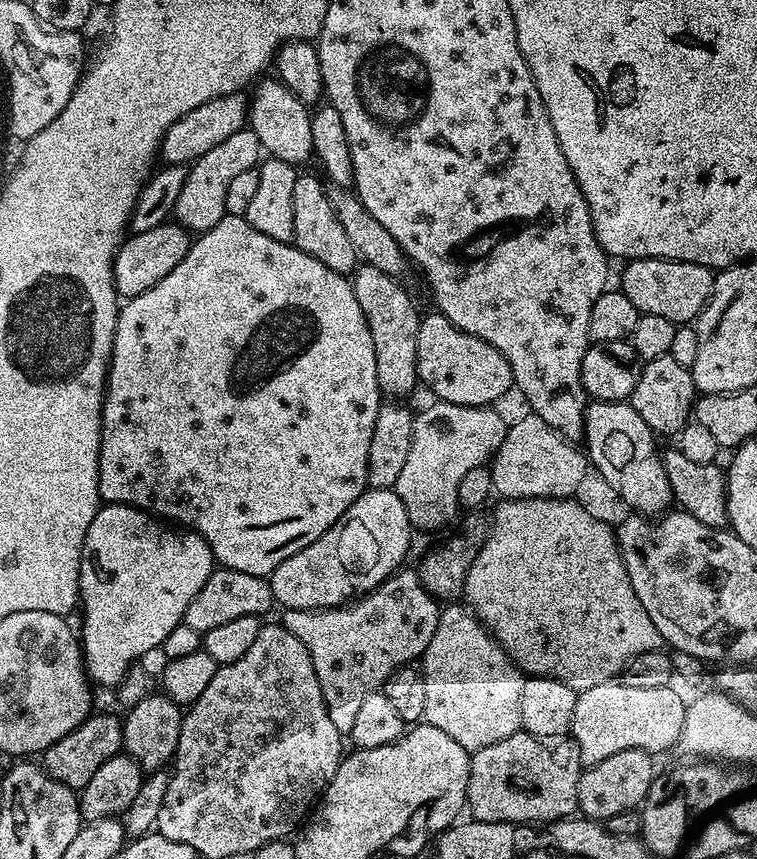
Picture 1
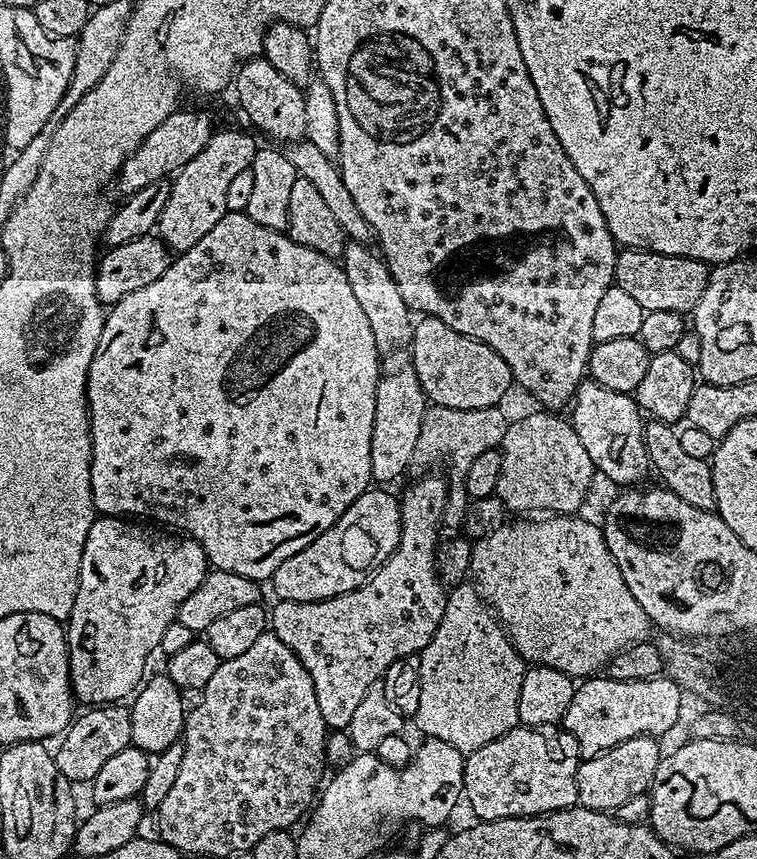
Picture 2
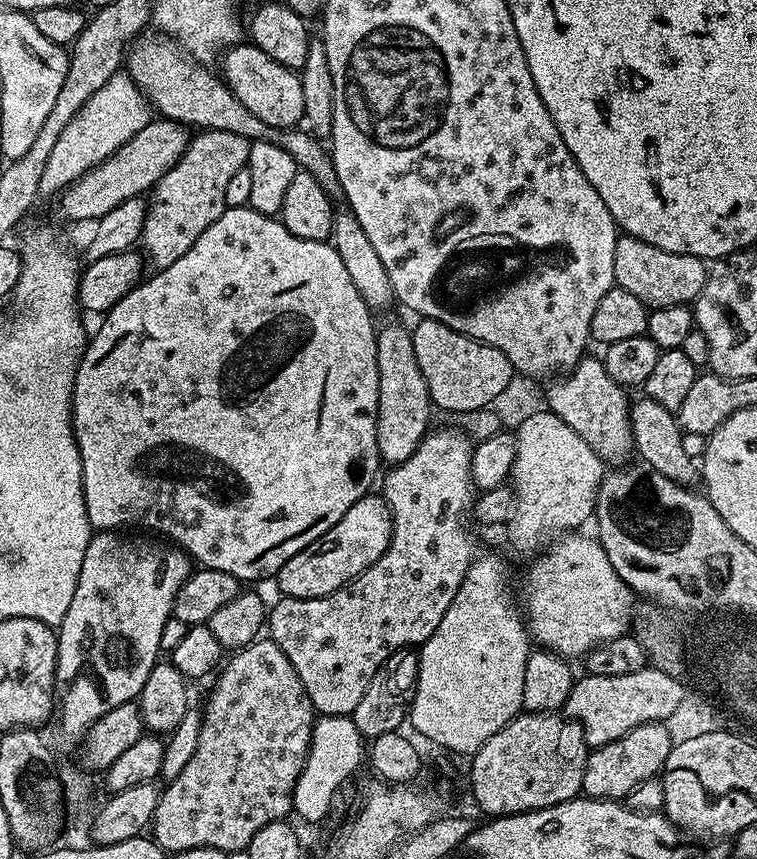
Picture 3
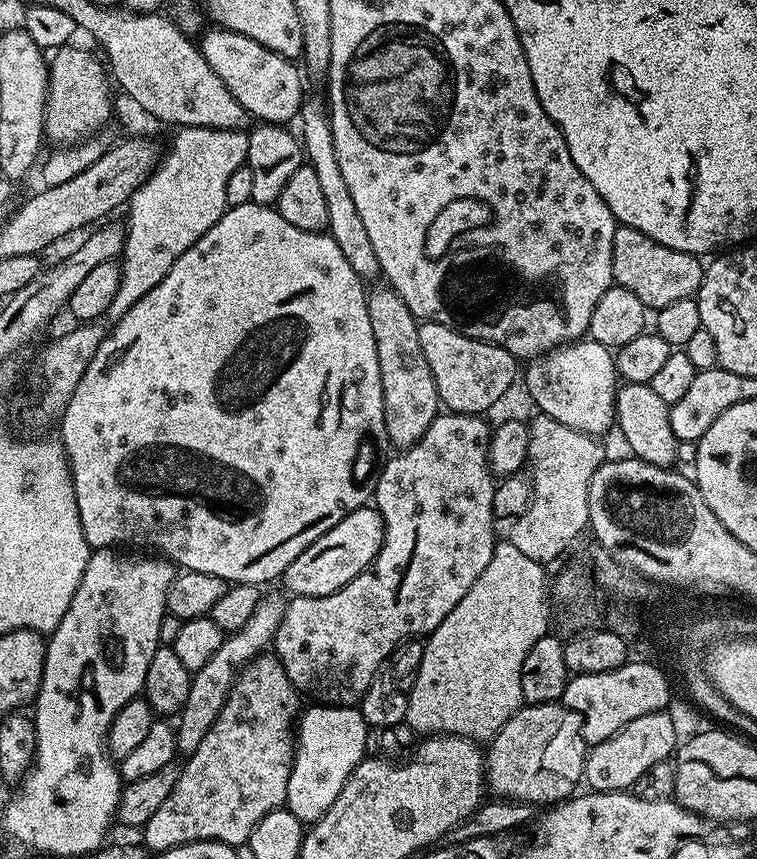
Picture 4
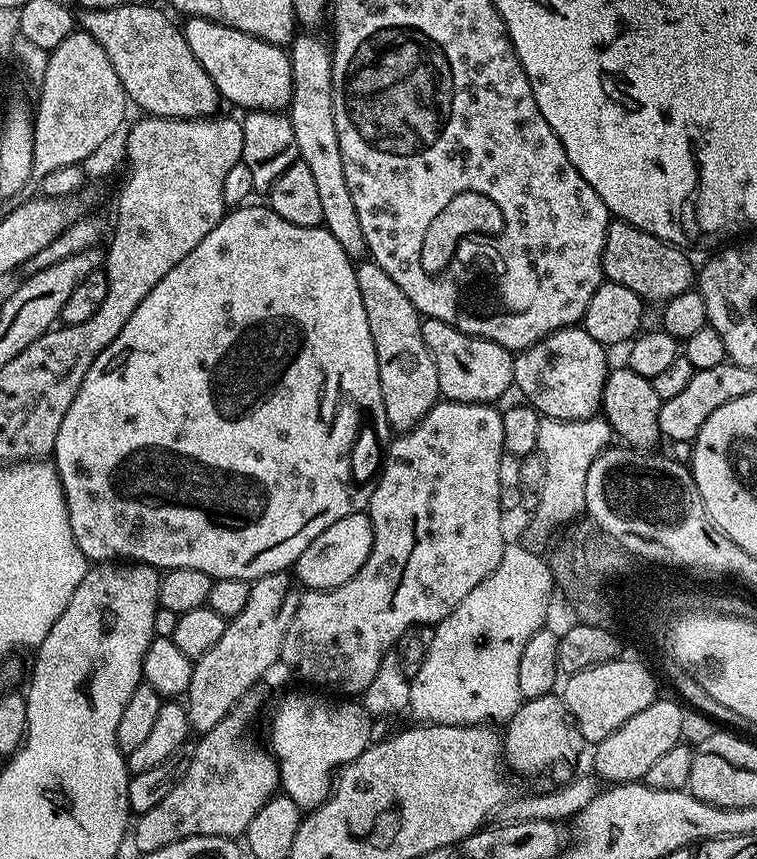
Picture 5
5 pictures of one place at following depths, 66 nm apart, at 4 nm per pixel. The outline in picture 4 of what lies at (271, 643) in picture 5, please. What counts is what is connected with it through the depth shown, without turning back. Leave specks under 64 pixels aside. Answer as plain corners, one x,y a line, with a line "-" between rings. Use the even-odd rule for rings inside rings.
265,591
258,606
254,606
254,614
250,614
250,622
246,622
242,630
225,635
222,646
212,655
210,662
192,673
190,694
186,694
184,707
178,713
180,724
175,725
177,753
191,754
198,750
198,746
202,746
202,738
206,738
210,726
214,726
242,669
254,657
267,653
273,647
276,631
282,622
285,603
285,597
280,597
276,592

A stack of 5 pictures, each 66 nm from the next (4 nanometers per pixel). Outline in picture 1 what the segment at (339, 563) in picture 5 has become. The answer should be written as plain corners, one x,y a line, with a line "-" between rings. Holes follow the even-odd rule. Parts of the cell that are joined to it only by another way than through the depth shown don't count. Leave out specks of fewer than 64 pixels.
368,488
348,507
346,514
322,534
310,546
298,550
286,562
272,571
272,599
284,608
339,608
368,592
373,592
379,584
389,580
405,567
408,547
412,544
414,529
407,517
406,506
396,491
390,488

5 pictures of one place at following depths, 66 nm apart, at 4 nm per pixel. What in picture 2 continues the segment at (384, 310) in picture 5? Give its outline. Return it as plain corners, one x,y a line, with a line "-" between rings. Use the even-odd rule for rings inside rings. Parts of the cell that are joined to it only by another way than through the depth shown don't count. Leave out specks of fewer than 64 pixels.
407,351
391,352
380,362
380,381
374,394
374,434
370,434
370,470
372,479
377,485
388,486
391,480
396,480
407,468
413,467
414,450
421,433
422,418
430,405
418,382
418,374
414,370
414,362

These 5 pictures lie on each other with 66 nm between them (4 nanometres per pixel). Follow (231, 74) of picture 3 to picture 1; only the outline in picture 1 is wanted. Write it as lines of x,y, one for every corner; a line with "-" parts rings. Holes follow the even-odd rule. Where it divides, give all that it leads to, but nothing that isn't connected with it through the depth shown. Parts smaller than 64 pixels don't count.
276,78
271,79
261,79
255,85
256,93
251,93
251,130
254,134
258,134
261,149
271,159
303,166
307,160
313,159
312,139
310,138
312,112
309,105
303,104
301,100
294,98
294,94
290,94
290,90
283,82

